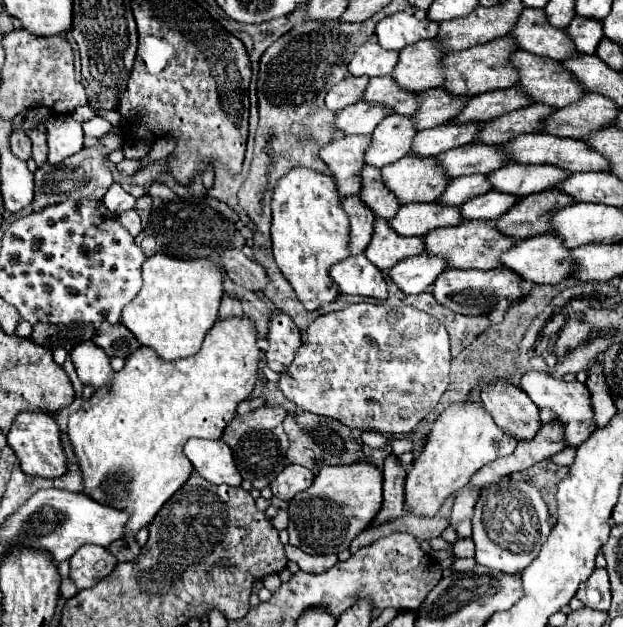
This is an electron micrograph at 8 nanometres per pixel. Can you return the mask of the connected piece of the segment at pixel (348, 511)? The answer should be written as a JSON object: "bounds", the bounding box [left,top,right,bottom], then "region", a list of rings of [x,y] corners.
{"bounds":[288,462,382,554],"region":[[[370,462],[324,466],[312,486],[300,492],[288,508],[290,544],[308,554],[340,554],[372,524],[382,506],[382,470]]]}

